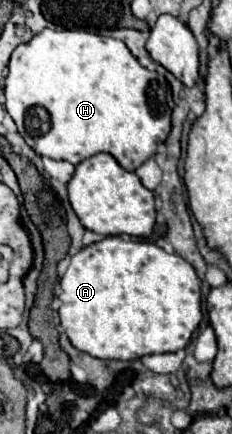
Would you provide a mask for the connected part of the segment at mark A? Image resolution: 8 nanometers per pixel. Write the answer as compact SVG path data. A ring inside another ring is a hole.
M116 235L84 247L70 259L62 277L60 323L78 351L98 359L140 359L150 353L176 353L184 349L202 319L200 279L194 267L176 253L166 253L154 243L130 241Z

